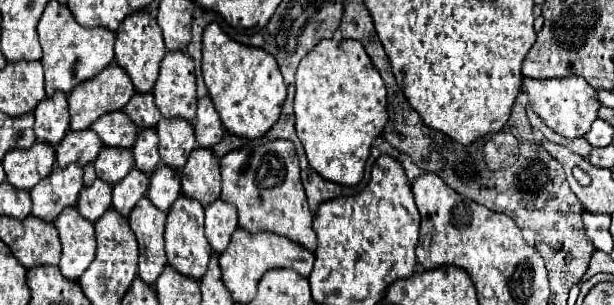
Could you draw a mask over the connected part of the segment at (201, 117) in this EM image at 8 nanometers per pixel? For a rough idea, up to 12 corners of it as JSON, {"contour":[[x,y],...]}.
{"contour":[[198,100],[194,118],[196,142],[212,148],[222,140],[224,126],[210,100]]}

